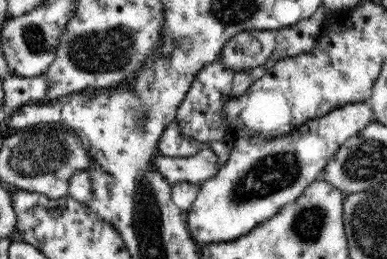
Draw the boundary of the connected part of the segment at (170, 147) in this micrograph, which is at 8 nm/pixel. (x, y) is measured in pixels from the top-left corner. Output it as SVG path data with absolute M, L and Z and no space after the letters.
M177 121L168 124L159 138L157 154L163 157L192 157L204 147L197 139L186 136Z

